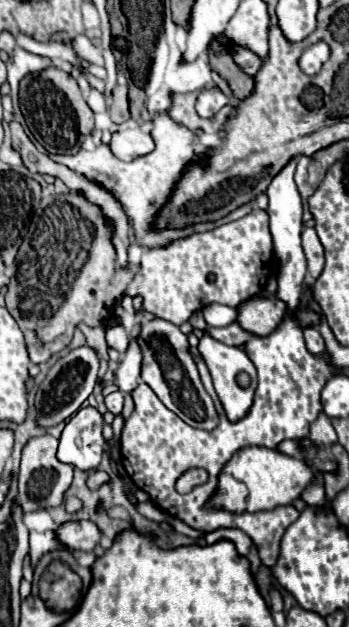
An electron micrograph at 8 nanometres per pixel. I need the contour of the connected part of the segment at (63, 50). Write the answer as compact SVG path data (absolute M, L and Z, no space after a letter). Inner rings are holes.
M18 34L18 36L16 36L16 44L18 44L20 48L28 50L28 52L34 52L34 54L40 54L40 56L48 56L48 58L52 58L52 60L56 60L56 58L66 60L66 62L70 62L72 66L76 66L80 72L84 72L82 62L80 62L80 58L76 56L76 52L72 50L70 44L64 44L64 42L44 42L44 44L42 44L42 42L36 42L36 40L32 40L32 38L24 36L24 34Z

